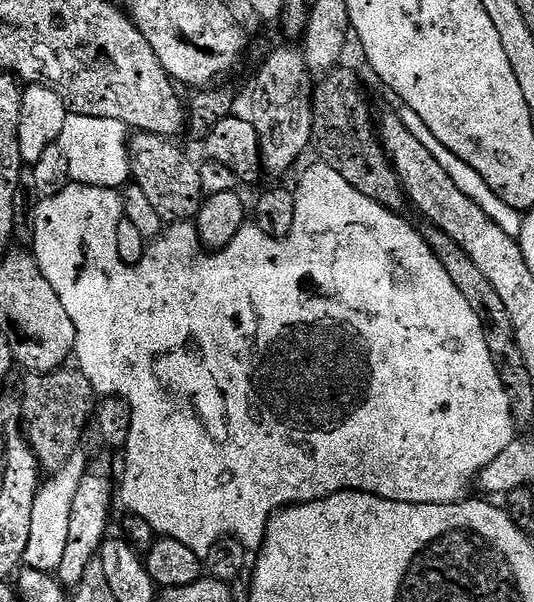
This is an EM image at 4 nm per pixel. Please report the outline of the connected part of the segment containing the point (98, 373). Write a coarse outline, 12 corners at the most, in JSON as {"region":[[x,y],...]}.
{"region":[[70,113],[34,254],[118,497],[204,557],[454,503],[517,438],[484,326],[319,161],[294,225],[118,257]]}

